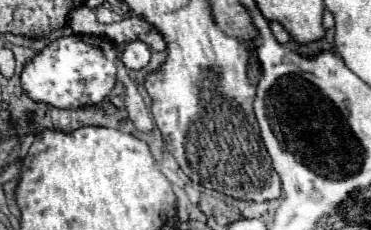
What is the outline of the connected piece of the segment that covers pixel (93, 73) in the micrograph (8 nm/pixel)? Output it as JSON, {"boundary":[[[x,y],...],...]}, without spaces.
{"boundary":[[[62,35],[36,53],[22,69],[20,83],[24,93],[36,101],[58,109],[82,109],[98,105],[118,83],[116,63],[120,51],[116,43],[96,35]]]}

